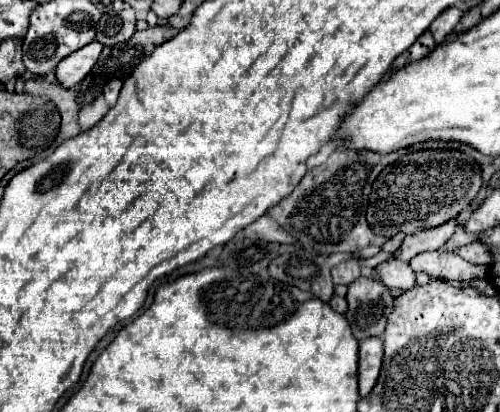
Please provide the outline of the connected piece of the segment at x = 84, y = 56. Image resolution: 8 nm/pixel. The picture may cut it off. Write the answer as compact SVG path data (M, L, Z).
M93 41L93 43L85 45L81 51L75 51L73 55L65 57L57 65L57 79L59 79L59 83L63 87L79 85L81 79L85 79L85 75L89 75L89 71L95 67L101 51L103 51L103 45Z

